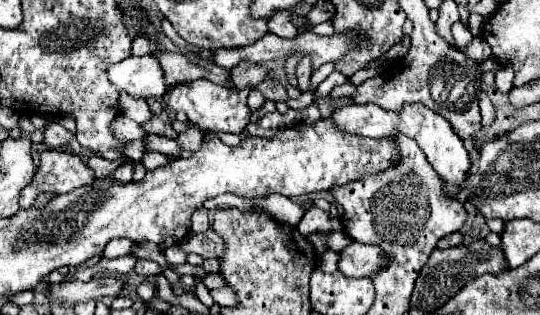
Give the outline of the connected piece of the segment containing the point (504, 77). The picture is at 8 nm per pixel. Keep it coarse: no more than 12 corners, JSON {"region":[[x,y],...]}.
{"region":[[508,66],[498,68],[496,88],[508,94],[512,88],[514,70]]}

